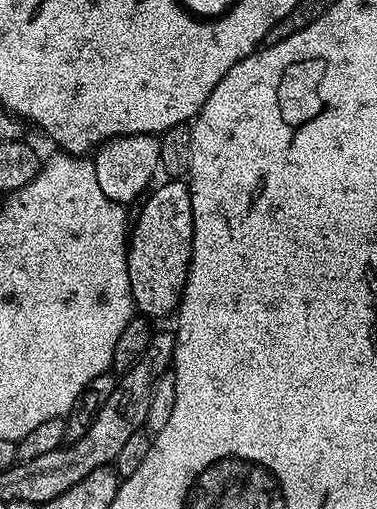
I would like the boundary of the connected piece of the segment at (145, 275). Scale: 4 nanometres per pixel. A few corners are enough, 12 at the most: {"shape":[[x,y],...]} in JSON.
{"shape":[[168,178],[130,228],[141,317],[177,311],[192,261],[190,190]]}

